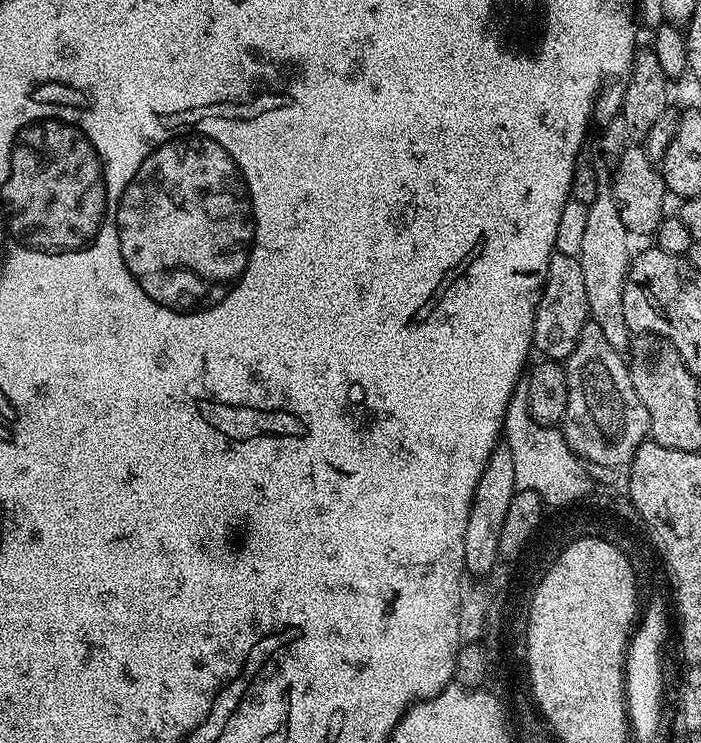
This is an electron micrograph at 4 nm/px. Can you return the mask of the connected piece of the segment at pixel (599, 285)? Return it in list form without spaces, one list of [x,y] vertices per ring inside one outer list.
[[[604,166],[598,167],[598,186],[600,189],[594,202],[588,205],[586,231],[578,259],[586,281],[588,315],[591,323],[602,326],[602,334],[606,334],[610,346],[614,346],[614,350],[624,354],[630,348],[630,329],[626,322],[626,314],[622,310],[622,290],[628,277],[630,263],[630,252],[628,256],[630,233],[622,222],[622,214],[612,193],[609,169]]]

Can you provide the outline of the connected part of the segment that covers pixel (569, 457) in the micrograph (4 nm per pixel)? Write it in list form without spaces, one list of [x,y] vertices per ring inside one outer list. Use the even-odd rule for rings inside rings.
[[[521,378],[516,383],[504,415],[503,435],[506,437],[506,447],[514,460],[520,460],[520,473],[516,476],[522,478],[516,478],[516,482],[522,482],[522,488],[526,490],[550,494],[550,498],[556,502],[578,499],[584,488],[594,486],[594,481],[588,476],[585,461],[572,451],[559,427],[547,428],[530,418],[530,406],[526,402],[529,386],[527,378]]]

